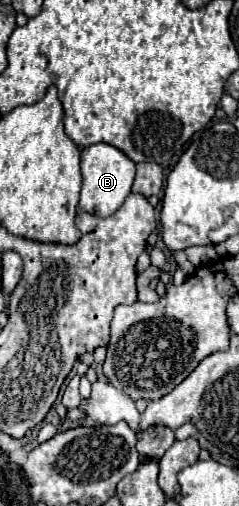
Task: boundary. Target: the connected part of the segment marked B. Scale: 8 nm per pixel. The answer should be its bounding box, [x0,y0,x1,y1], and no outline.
[78,144,136,218]

